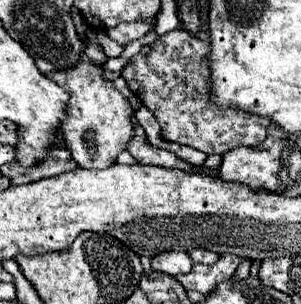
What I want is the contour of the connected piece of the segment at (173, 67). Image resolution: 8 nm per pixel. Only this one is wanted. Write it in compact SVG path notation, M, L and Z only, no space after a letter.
M174 29L150 47L148 55L136 55L122 69L130 91L148 107L162 127L162 135L168 141L196 147L198 151L212 155L224 155L226 151L246 145L254 147L268 135L270 119L250 115L248 111L234 107L220 107L210 101L210 67L206 55L210 43L190 35L184 29Z

